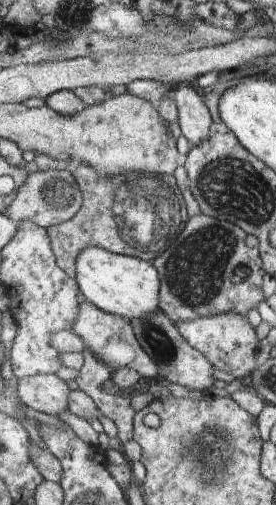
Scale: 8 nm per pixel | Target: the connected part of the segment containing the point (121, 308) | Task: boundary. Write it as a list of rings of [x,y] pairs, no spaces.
[[[99,245],[87,247],[77,257],[76,280],[87,301],[127,320],[145,319],[161,310],[161,276],[155,265],[139,257],[135,259],[133,256],[113,253]]]

